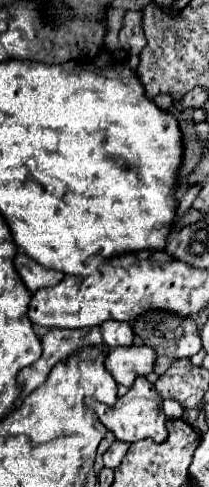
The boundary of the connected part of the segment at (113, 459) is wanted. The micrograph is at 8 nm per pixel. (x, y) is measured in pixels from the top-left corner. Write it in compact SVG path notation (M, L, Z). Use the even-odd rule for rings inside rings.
M115 441L115 443L105 451L105 455L103 455L105 467L111 467L111 469L119 467L121 461L123 461L123 457L125 457L125 453L127 453L127 447L129 447L129 445L123 443L123 441Z

